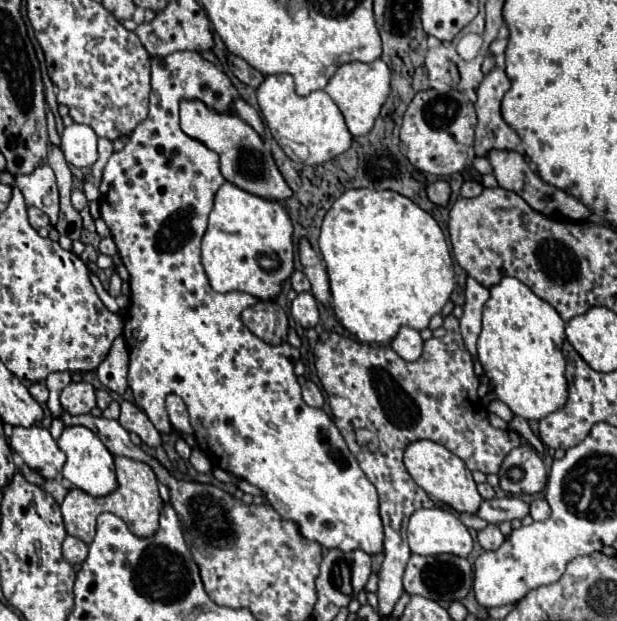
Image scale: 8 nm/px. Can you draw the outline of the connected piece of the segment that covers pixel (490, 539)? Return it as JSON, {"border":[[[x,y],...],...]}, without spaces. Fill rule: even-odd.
{"border":[[[489,524],[485,530],[479,530],[477,538],[479,538],[479,544],[483,546],[483,550],[495,550],[505,542],[505,536],[497,528],[497,524]]]}

